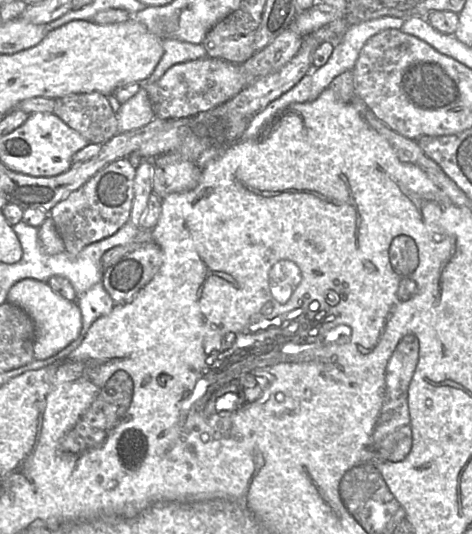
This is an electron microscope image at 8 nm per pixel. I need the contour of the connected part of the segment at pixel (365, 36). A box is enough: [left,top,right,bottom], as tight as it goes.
[340,16,407,72]

